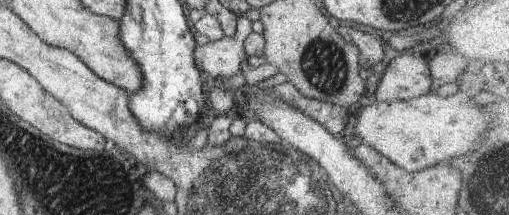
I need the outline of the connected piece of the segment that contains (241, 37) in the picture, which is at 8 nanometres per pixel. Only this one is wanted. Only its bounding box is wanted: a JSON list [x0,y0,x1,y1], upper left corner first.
[193,18,252,83]

